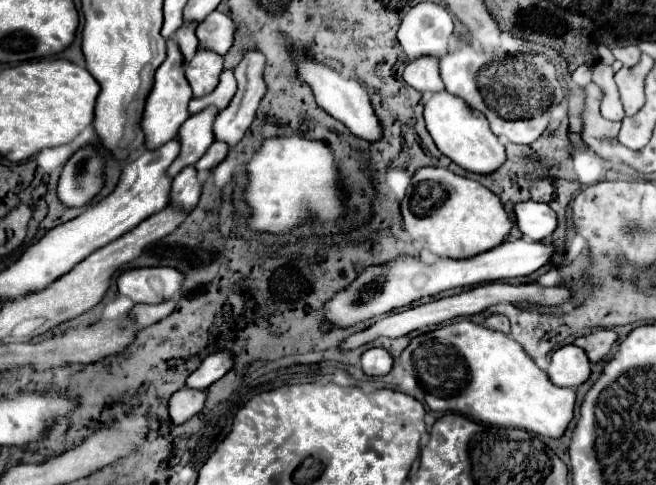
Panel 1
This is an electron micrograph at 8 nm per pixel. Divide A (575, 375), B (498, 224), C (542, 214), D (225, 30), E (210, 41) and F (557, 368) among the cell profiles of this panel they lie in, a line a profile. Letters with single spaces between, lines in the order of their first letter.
A F
B
C
D E

